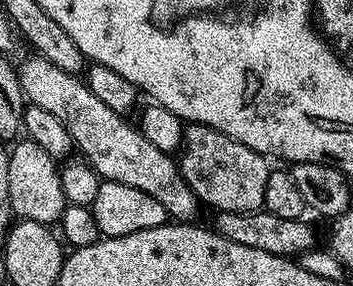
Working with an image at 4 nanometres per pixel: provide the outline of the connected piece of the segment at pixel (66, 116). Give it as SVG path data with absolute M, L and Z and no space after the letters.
M31 56L32 59L19 64L17 68L18 79L21 83L21 89L25 100L34 106L52 113L58 118L66 131L72 138L75 150L81 151L83 162L89 163L101 180L117 183L118 185L130 185L130 189L142 189L142 193L147 193L154 197L166 209L166 213L176 221L192 221L197 217L196 214L202 211L202 204L196 198L196 194L186 185L186 181L180 172L180 164L169 152L157 149L151 141L146 141L146 137L141 133L139 126L132 127L127 122L125 116L114 113L110 105L105 105L94 97L94 93L88 88L87 82L80 75L71 75L58 69L56 65L50 64L40 56Z

